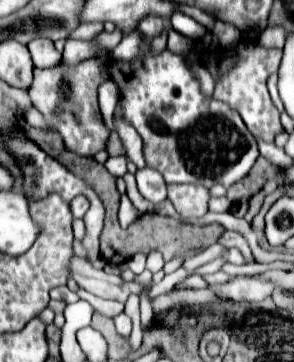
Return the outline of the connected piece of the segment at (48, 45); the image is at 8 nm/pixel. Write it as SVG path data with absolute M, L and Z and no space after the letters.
M45 38L31 40L31 44L27 48L29 48L31 58L37 68L53 68L55 64L61 62L61 52L55 50L51 40L45 40Z

